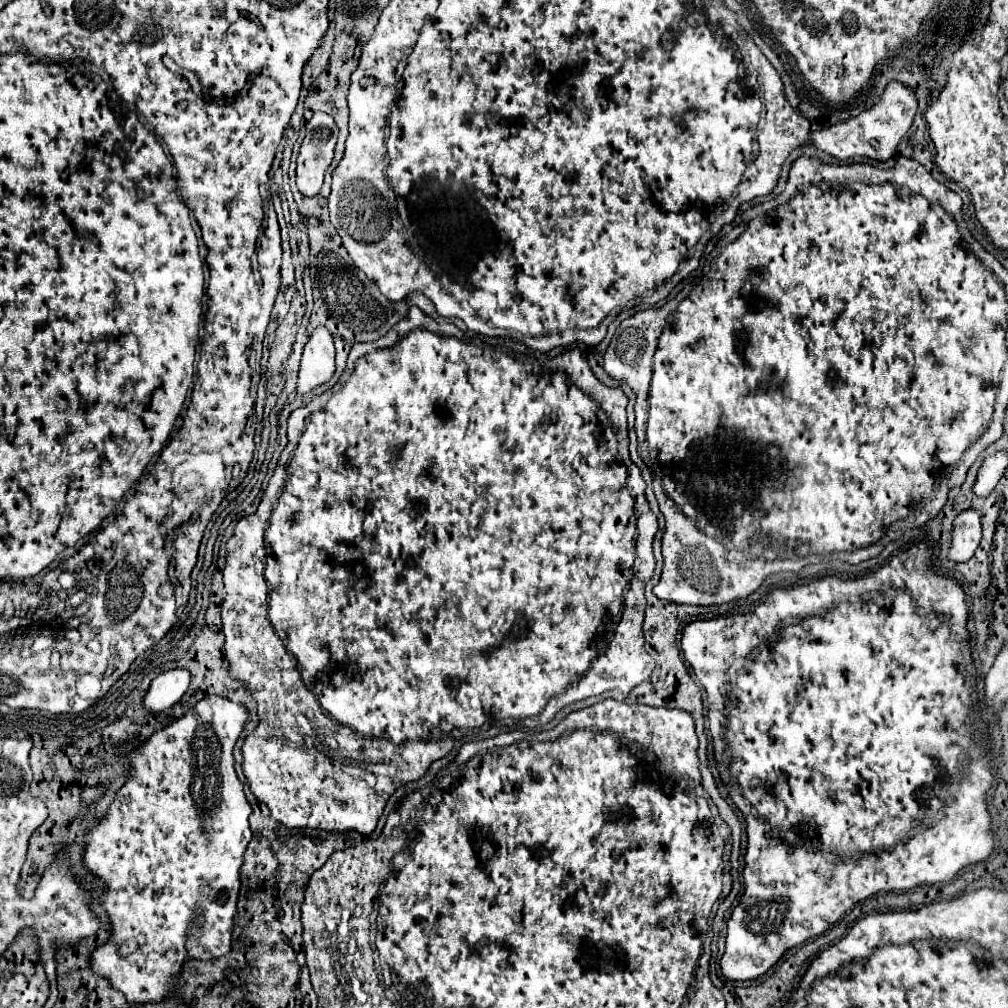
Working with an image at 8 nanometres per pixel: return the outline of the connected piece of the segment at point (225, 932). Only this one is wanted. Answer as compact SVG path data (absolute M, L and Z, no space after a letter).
M210 695L210 697L204 697L202 701L198 701L184 717L180 717L174 723L166 725L164 729L152 733L152 737L146 739L140 747L134 747L126 755L120 753L118 759L126 763L126 771L128 771L126 783L118 789L112 805L108 807L106 815L98 821L98 825L94 825L90 831L86 831L82 863L104 885L104 895L106 895L104 909L108 911L112 931L118 933L118 939L136 939L138 941L136 951L126 957L116 953L116 941L112 941L112 939L98 945L90 955L90 967L96 975L108 979L110 985L116 987L116 991L124 993L130 1007L136 1007L142 1003L160 1003L160 1001L168 1001L168 999L180 1001L180 997L176 993L182 993L180 983L178 983L182 965L190 959L204 959L204 961L218 959L218 957L230 953L230 949L232 949L232 929L234 929L234 917L238 913L236 905L238 905L238 893L240 893L240 885L242 885L240 883L240 867L244 863L244 851L254 837L248 827L248 817L252 813L252 807L244 795L244 785L240 783L240 779L234 771L234 757L232 757L234 743L236 743L238 735L242 733L246 721L248 721L248 711L244 705L234 703L230 699L224 699L224 697Z

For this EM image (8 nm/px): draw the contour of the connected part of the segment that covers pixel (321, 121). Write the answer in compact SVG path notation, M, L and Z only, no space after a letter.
M314 113L306 123L306 137L298 153L296 185L302 195L314 197L320 193L324 173L334 157L338 127L328 113Z

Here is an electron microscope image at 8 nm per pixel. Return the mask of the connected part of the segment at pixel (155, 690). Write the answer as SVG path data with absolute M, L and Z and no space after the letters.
M174 669L174 671L160 673L152 681L152 685L144 697L144 707L154 713L160 713L160 711L172 707L174 703L178 703L182 699L182 695L188 689L188 683L190 683L190 673L186 669Z

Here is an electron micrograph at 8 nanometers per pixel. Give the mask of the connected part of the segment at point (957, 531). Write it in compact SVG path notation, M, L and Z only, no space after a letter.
M966 509L954 519L952 529L952 547L948 559L960 563L972 559L974 551L978 549L982 539L982 523L980 523L980 511Z

